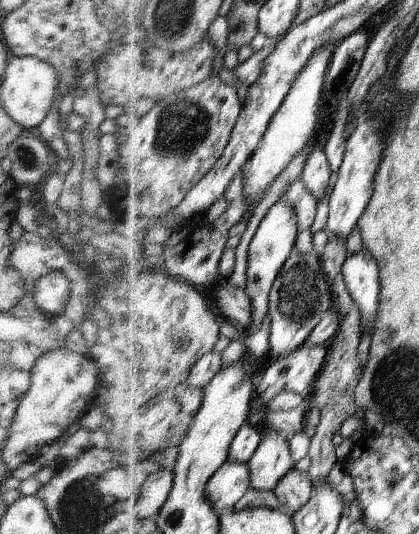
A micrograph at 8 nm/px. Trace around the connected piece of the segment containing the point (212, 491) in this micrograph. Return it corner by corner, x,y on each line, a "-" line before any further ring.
227,461
210,480
206,493
218,513
234,510
252,487
250,466

